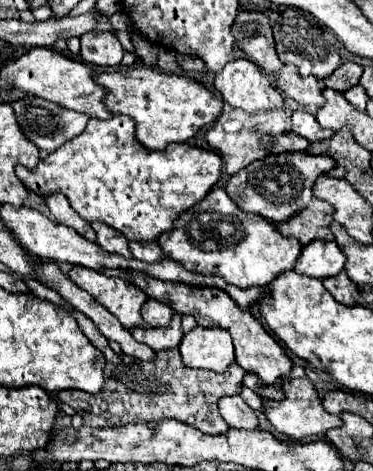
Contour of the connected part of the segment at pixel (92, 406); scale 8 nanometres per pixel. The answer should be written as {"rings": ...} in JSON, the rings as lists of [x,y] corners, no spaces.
{"rings":[[[70,312],[86,338],[106,356],[106,372],[104,372],[104,388],[90,396],[80,390],[62,390],[58,392],[58,400],[70,404],[76,414],[82,416],[84,426],[92,428],[118,428],[126,424],[160,424],[162,420],[178,420],[190,424],[206,434],[224,434],[230,430],[226,420],[218,412],[218,400],[224,396],[240,394],[240,384],[246,374],[236,362],[228,366],[226,372],[218,374],[212,370],[190,370],[182,364],[178,348],[156,352],[154,360],[136,360],[134,356],[120,354],[116,356],[108,340],[98,332],[96,324],[92,324],[82,312]]]}

